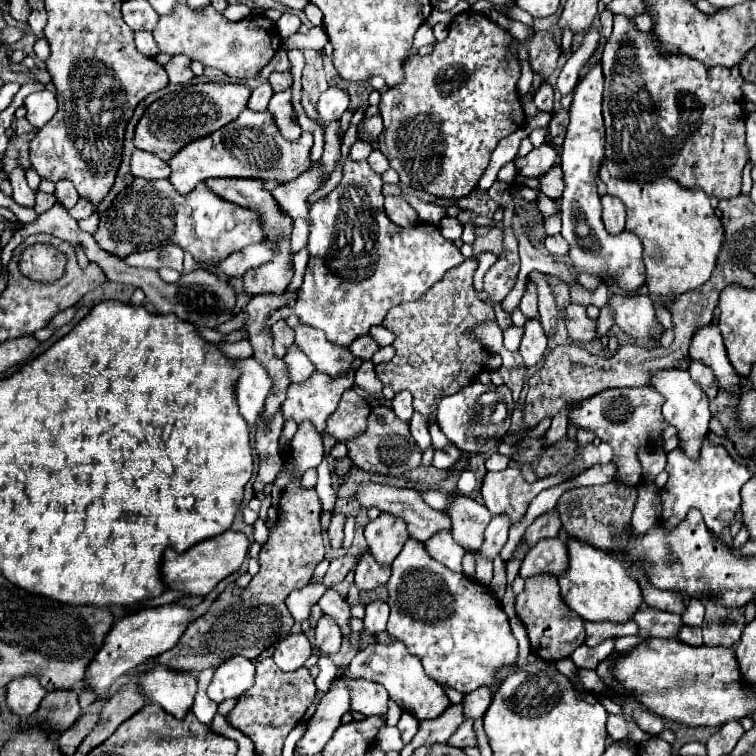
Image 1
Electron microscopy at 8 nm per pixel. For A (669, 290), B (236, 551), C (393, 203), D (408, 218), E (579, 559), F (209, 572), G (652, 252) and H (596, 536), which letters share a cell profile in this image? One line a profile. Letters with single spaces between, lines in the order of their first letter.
A G
B F
C D
E
H

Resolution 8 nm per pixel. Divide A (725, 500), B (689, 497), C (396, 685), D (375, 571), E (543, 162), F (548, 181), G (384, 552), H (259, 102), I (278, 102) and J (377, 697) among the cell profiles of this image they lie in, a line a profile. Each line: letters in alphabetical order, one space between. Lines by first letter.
A B
C
D
E
F
G
H
I
J

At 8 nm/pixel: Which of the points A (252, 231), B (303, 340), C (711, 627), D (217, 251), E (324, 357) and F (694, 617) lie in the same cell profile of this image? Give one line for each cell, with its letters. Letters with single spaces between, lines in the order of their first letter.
A D
B E
C
F

